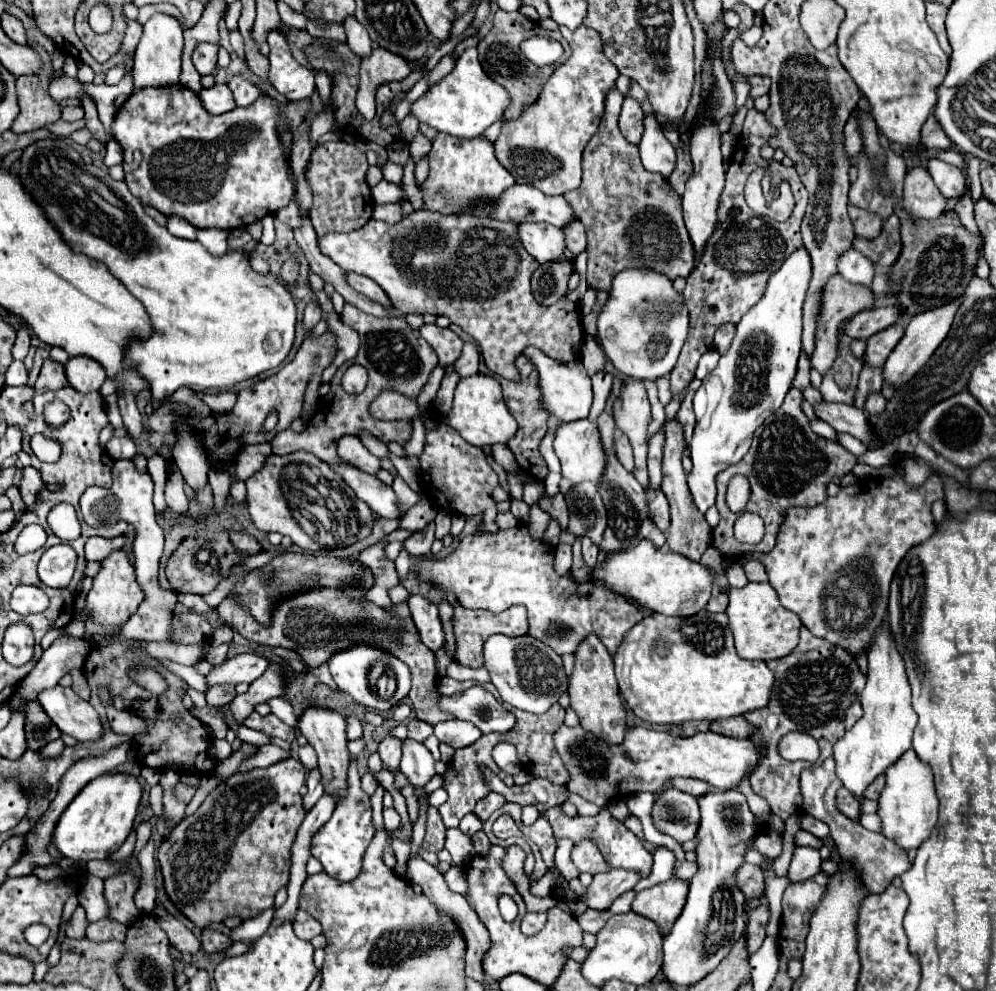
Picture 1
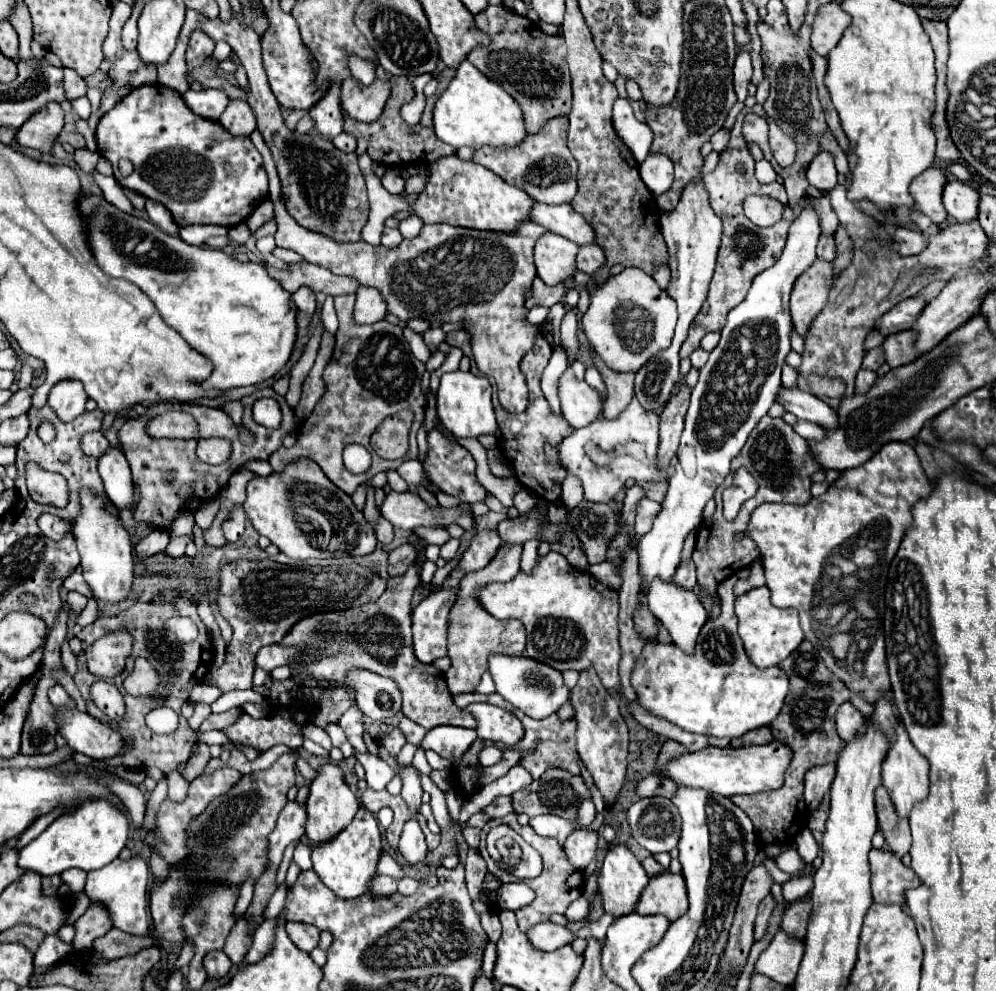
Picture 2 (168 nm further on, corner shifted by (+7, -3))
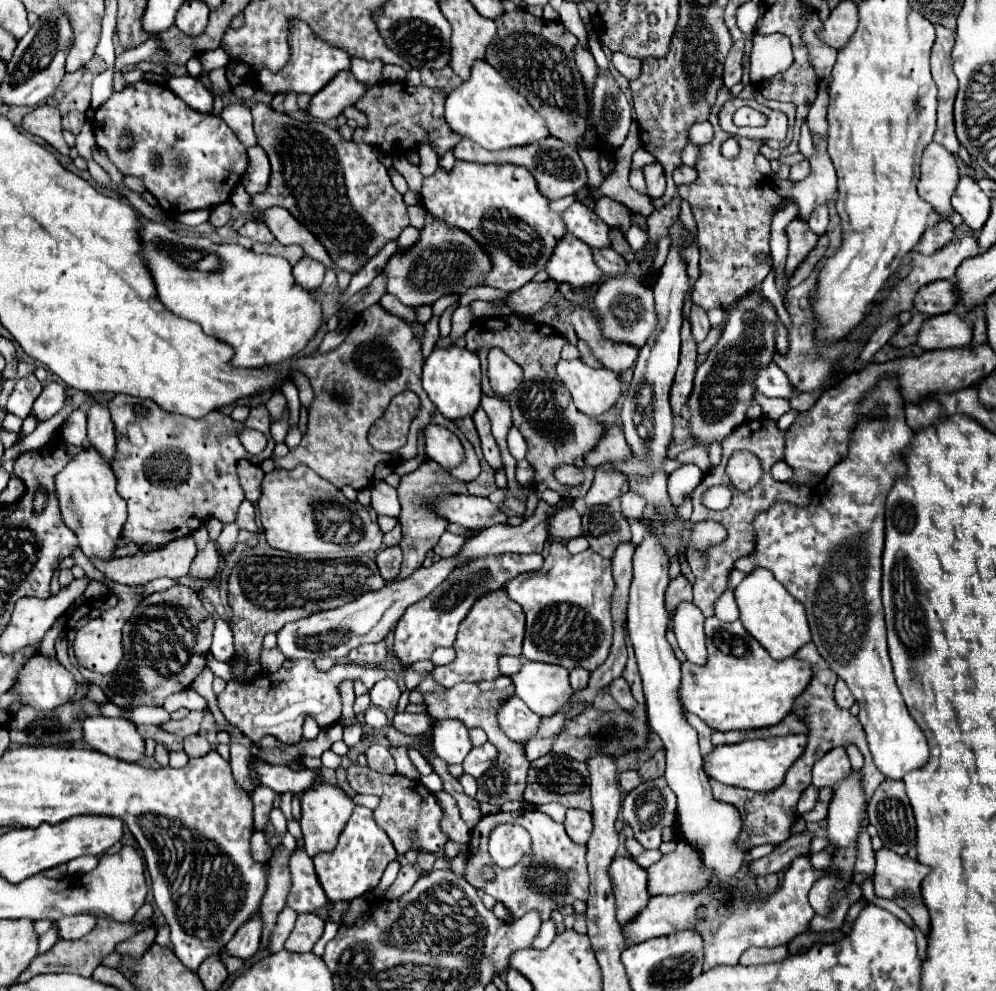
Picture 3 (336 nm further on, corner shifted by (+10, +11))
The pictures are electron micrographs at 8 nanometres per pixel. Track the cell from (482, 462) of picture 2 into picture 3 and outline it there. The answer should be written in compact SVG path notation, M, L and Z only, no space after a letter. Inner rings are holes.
M379 305L369 307L359 315L355 327L349 331L349 335L337 349L329 353L313 351L311 355L299 357L291 365L291 369L301 371L309 379L315 391L315 399L309 407L309 425L301 445L291 449L287 457L283 459L273 457L273 459L283 469L295 469L297 465L305 465L313 469L319 477L333 483L337 489L341 489L343 485L351 485L353 489L365 489L373 479L373 471L377 463L381 461L399 463L399 461L415 459L419 455L417 451L419 431L435 423L451 429L465 447L465 459L449 473L461 481L477 479L481 471L479 457L475 455L473 445L455 427L455 423L443 417L437 411L437 407L429 401L427 393L421 387L421 365L423 365L421 343L415 337L413 327L407 321L393 317ZM403 391L413 391L421 399L421 413L411 425L411 443L401 447L397 453L375 451L367 441L369 427L385 413L391 399Z

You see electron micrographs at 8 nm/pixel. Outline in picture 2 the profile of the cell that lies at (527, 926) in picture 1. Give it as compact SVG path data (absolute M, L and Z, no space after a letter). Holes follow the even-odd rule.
M516 813L504 815L504 817L500 817L500 819L492 819L492 821L488 821L488 823L484 825L484 829L482 829L482 847L480 847L480 855L486 859L486 863L488 863L488 853L484 853L484 851L486 851L484 837L486 837L486 833L488 833L494 825L498 825L498 823L510 825L522 839L526 839L526 843L530 843L530 845L542 855L542 861L544 861L544 869L542 869L540 877L534 877L534 879L526 879L526 881L524 881L528 887L534 889L536 899L534 899L530 905L526 905L526 907L522 907L522 909L518 909L515 912L520 931L526 933L526 931L532 929L536 923L548 921L552 913L566 913L568 905L570 905L576 897L580 897L580 893L582 893L582 871L578 871L576 867L572 867L572 865L568 863L568 859L566 859L562 847L558 845L558 841L556 841L554 837L540 837L530 825L520 827L518 821L516 821Z

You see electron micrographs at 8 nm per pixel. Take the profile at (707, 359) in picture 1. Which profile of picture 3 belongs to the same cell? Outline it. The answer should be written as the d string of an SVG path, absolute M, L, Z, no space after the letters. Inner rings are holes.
M691 305L689 317L691 317L691 327L693 327L693 337L695 337L695 341L697 341L697 343L705 341L709 329L711 329L709 319L707 319L707 313L705 313L703 309L697 309L695 305Z

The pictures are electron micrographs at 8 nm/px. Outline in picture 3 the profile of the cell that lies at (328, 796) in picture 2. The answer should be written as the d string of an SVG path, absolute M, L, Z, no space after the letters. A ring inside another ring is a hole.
M319 783L315 787L309 787L301 795L301 809L303 809L303 817L299 823L301 823L301 831L305 839L305 851L309 857L315 857L317 853L329 853L335 849L337 837L341 835L341 829L345 829L355 805L343 789L335 785Z

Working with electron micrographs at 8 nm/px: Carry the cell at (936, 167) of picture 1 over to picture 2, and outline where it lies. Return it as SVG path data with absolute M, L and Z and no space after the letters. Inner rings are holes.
M950 179L942 191L942 203L948 215L960 223L972 221L978 215L978 199L978 191L956 179Z

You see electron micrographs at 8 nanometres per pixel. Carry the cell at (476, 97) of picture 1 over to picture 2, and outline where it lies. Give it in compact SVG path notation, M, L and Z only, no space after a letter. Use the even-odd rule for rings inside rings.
M462 61L448 89L438 97L434 105L434 133L440 141L452 145L454 149L480 149L482 145L518 145L524 139L526 129L520 105L500 85L484 77L470 61Z

